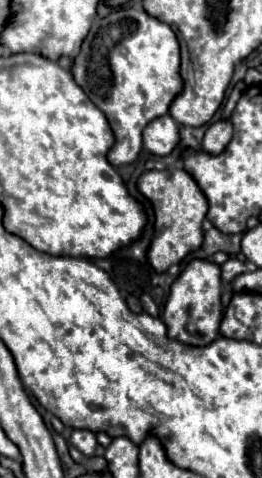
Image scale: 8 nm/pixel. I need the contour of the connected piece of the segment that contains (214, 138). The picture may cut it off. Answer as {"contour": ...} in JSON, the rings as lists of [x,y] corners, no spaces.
{"contour":[[[217,120],[213,122],[207,132],[205,132],[205,138],[203,138],[203,150],[209,152],[209,154],[219,154],[231,140],[233,136],[233,126],[231,126],[231,120]]]}

